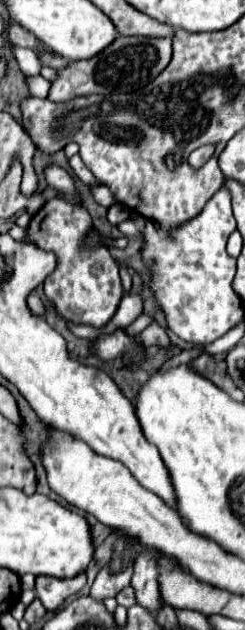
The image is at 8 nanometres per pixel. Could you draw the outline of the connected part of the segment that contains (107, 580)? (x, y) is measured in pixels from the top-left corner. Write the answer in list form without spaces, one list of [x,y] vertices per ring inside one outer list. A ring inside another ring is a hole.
[[[104,567],[98,573],[98,577],[90,589],[90,595],[98,601],[104,601],[106,597],[116,597],[116,593],[128,585],[130,577],[132,577],[132,567],[124,569],[124,573],[120,573],[120,575],[108,573],[108,567]]]

